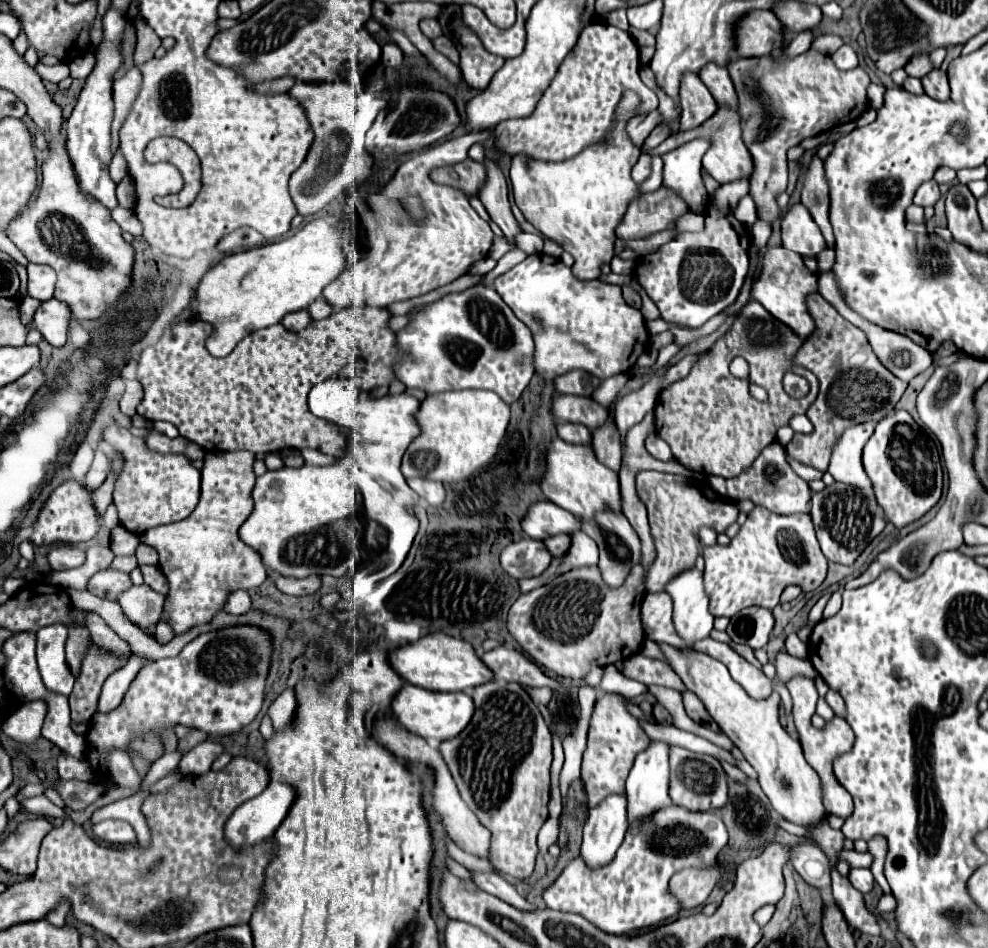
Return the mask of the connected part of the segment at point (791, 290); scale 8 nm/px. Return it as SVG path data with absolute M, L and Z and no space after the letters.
M770 247L764 253L764 269L752 287L752 297L762 303L776 319L786 323L792 331L796 331L802 339L810 337L814 331L814 319L806 309L806 297L818 291L818 275L812 273L798 253L788 251L784 247Z

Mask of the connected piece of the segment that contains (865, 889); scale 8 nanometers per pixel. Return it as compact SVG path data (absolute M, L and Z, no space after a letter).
M850 869L850 875L848 875L850 883L862 893L870 893L872 891L872 885L874 885L874 877L870 873L870 869Z

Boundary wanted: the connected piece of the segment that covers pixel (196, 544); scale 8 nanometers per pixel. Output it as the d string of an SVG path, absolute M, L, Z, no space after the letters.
M234 451L234 453L206 453L204 467L202 467L202 493L200 501L190 513L190 517L168 523L168 525L158 525L150 529L148 533L140 535L140 541L146 545L152 545L158 555L160 555L160 571L166 575L170 591L164 601L164 613L162 617L166 623L172 627L174 635L182 635L194 627L208 627L212 617L224 609L224 603L230 593L244 589L256 589L264 583L266 579L266 567L262 565L262 559L254 549L250 549L246 543L240 541L238 537L238 527L246 521L246 517L252 511L252 497L250 491L254 487L254 453L246 451Z

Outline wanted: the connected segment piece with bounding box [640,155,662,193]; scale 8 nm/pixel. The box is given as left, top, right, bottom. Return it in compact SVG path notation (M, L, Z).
M658 155L652 157L652 175L640 185L640 193L650 193L662 185L662 159Z

